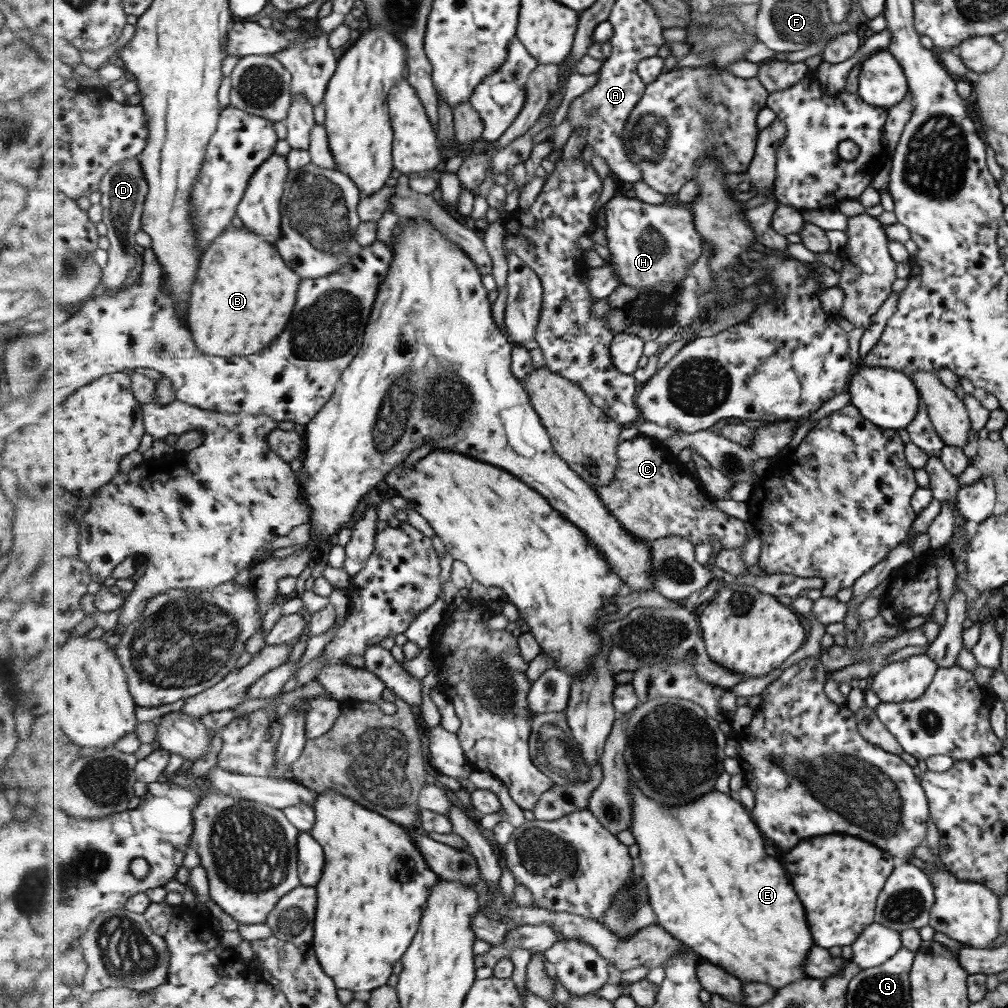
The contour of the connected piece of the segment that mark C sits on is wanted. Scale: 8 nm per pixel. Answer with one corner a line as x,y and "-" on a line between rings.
636,436
619,448
619,473
610,486
597,490
608,508
633,535
650,544
664,537
686,537
695,545
710,542
713,536
722,547
738,548
747,542
748,521
721,512
697,473
690,474
686,464
657,437

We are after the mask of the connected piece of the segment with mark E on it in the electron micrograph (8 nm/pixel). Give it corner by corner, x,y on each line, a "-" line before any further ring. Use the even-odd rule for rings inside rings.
631,774
631,790
632,800
634,800
634,811
632,811
632,831
634,832
638,845
641,848
639,867
643,871
644,879
649,887
651,903
658,913
659,924
664,926
668,932
674,937
684,941
688,947
692,948
696,953
701,954
712,964
725,968
728,972
735,974
738,978
746,982
763,982
771,984
774,988
786,988
795,982
806,980
809,974
806,970
806,956
812,950
812,930
810,930
810,922
808,922
808,912
806,906
802,904
796,888
792,886
792,880
784,868
782,862
764,862
770,858
770,854
766,852
766,838
759,824
755,821
754,814
744,807
738,797
732,793
726,794
715,790
707,794
698,801
682,804
680,807
666,807
666,804
660,803
659,800
648,798
640,788
639,782
633,778

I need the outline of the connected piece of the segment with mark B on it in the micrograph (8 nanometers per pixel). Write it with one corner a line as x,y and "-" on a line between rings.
232,225
203,254
188,324
202,353
225,358
259,354
291,324
304,278
266,240
245,225

